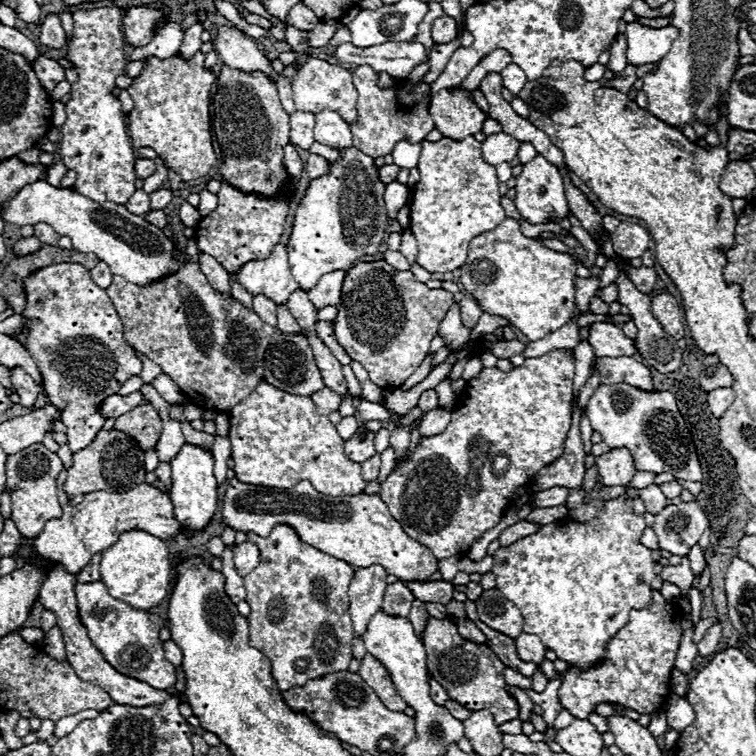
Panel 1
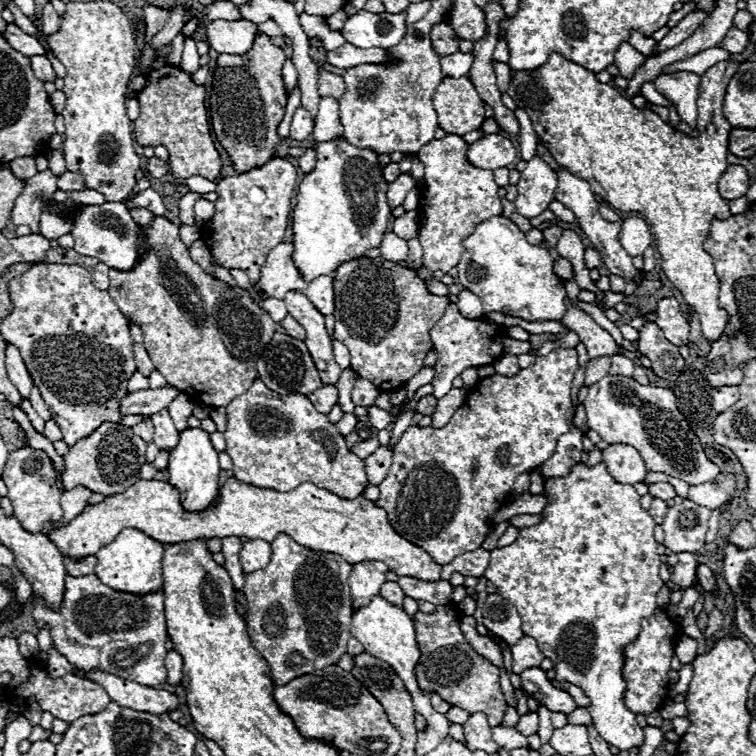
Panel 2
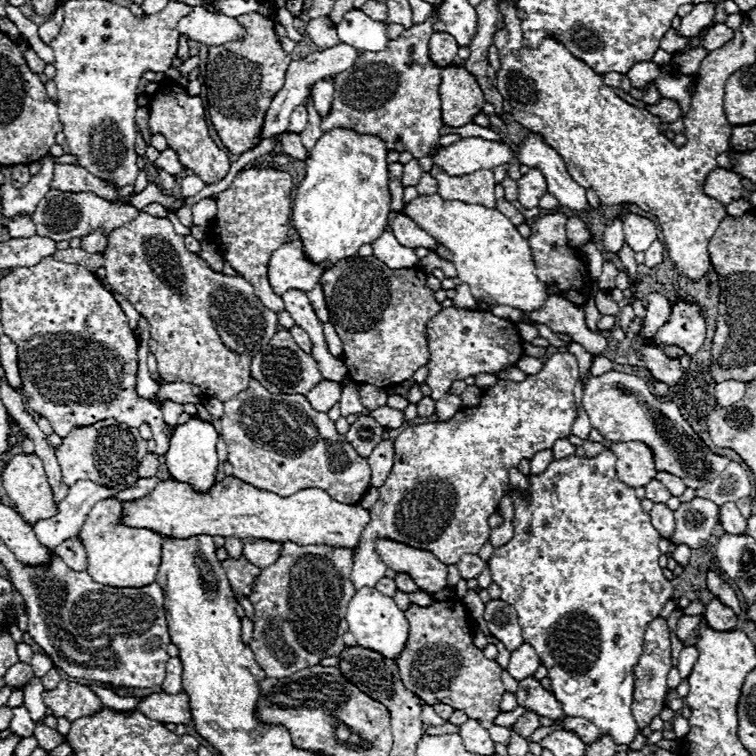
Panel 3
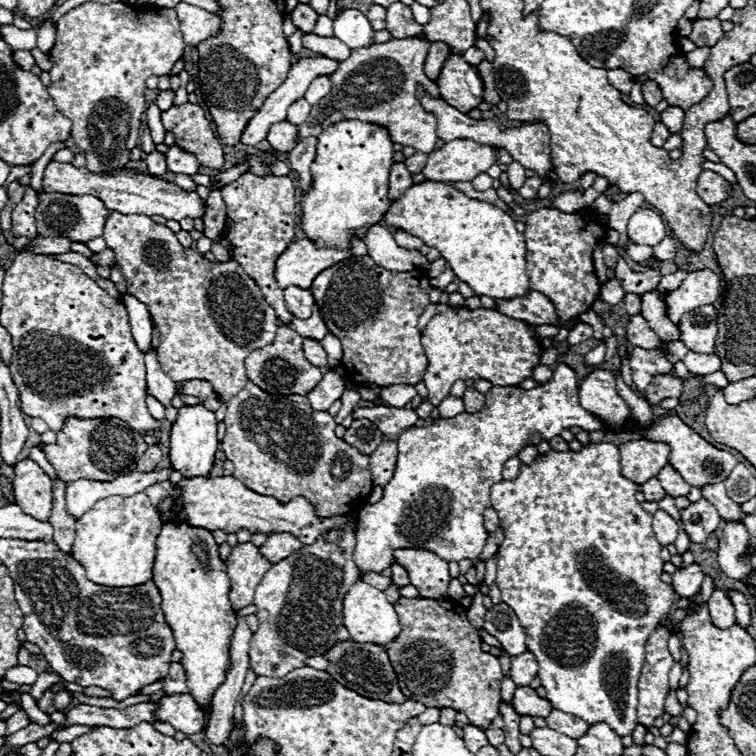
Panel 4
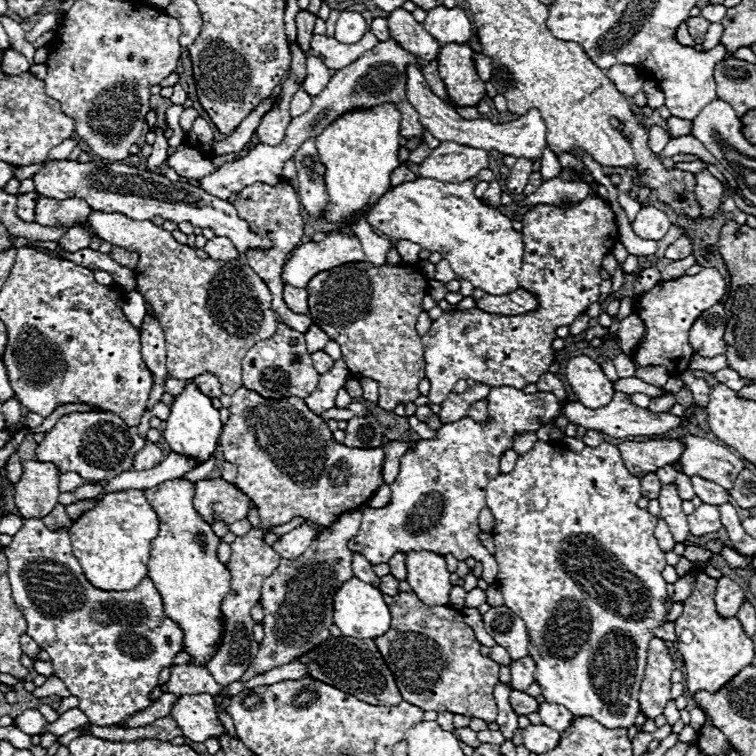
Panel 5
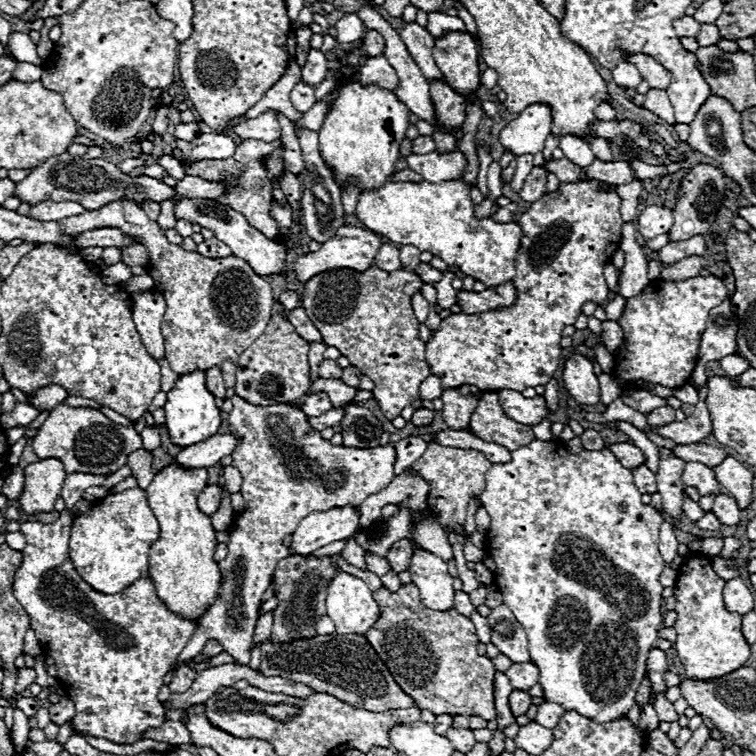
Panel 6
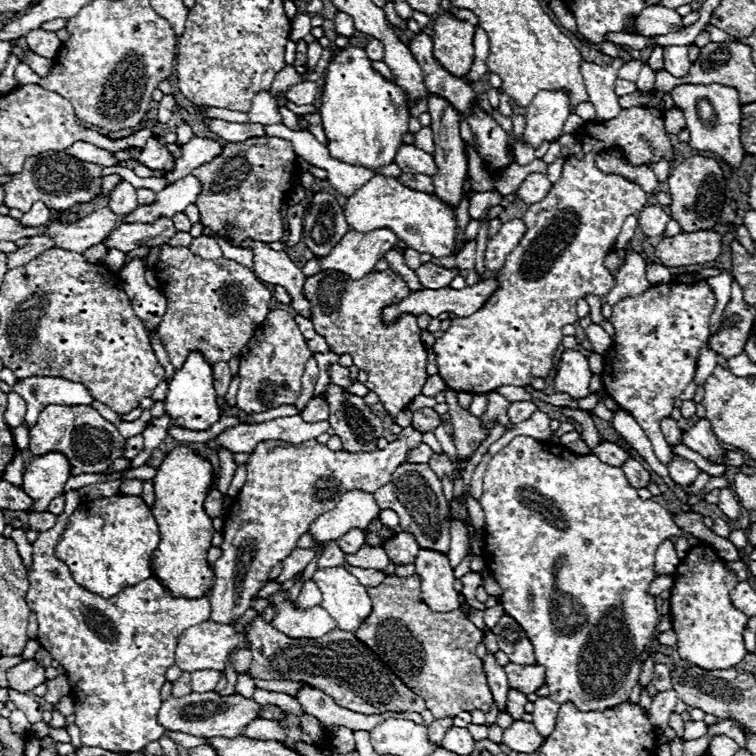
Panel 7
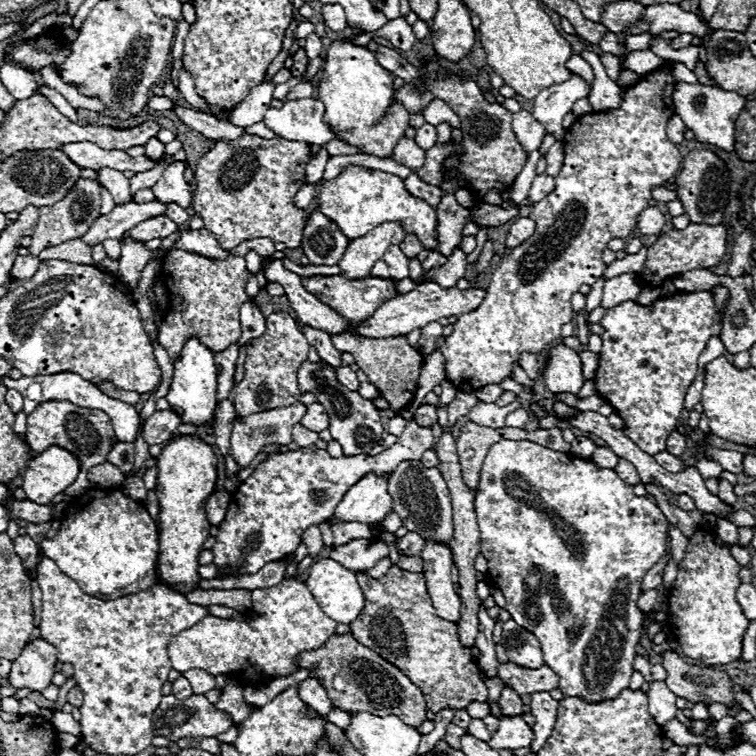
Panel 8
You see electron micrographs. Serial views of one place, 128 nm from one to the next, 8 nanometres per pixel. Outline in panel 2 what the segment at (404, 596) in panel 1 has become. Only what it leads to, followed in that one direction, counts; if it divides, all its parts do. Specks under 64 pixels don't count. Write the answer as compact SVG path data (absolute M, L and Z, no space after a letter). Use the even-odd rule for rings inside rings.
M384 582L382 584L382 588L380 588L380 596L382 598L386 598L388 602L392 602L394 606L398 606L398 608L404 608L404 592L402 592L402 588L396 584L396 582Z

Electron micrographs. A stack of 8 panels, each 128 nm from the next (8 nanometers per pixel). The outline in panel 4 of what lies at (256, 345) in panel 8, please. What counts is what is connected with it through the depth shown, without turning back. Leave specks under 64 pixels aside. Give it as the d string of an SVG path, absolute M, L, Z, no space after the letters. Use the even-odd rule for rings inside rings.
M288 326L278 328L272 344L248 354L246 374L252 382L256 382L262 390L268 390L270 394L302 394L302 396L306 396L308 390L312 390L320 382L320 378L324 376L318 366L310 364L304 358L302 336L296 334L294 330L290 330Z

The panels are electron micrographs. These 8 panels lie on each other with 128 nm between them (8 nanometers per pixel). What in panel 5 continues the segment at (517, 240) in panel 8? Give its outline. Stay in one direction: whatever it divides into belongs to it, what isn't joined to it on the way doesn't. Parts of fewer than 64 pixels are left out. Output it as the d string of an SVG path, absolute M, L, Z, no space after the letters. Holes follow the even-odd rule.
M482 170L472 182L438 182L432 178L418 178L388 190L370 212L366 220L396 240L412 240L424 250L440 252L450 262L452 270L468 280L474 288L492 296L504 296L520 288L518 274L522 270L524 242L522 234L512 228L512 220L500 210L482 204L474 196L476 182L496 180L492 170Z

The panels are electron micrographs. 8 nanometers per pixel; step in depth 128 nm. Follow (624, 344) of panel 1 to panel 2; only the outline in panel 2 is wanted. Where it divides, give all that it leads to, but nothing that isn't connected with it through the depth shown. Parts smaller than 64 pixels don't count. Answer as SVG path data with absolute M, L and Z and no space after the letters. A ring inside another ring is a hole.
M568 300L568 314L564 314L562 324L578 334L578 338L584 342L590 358L616 356L620 352L620 346L614 342L614 338L604 328L600 328L586 312L572 306L570 300Z

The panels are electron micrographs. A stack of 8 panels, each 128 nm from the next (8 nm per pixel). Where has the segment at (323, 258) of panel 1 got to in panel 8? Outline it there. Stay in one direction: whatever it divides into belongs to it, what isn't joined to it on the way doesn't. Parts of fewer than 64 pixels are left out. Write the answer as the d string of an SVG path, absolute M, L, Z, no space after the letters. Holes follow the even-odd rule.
M336 40L328 48L326 66L320 74L320 84L318 84L318 100L326 108L324 122L334 130L336 140L356 146L364 154L372 154L378 158L390 158L396 142L404 136L404 130L408 128L408 110L402 108L400 102L394 102L392 76L388 74L386 68L382 68L376 62L374 52L370 52L364 46L354 46L350 40Z

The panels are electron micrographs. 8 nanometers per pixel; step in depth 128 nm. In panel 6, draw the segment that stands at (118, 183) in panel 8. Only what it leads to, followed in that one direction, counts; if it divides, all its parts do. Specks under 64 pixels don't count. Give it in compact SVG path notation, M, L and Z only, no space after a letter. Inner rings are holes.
M128 200L112 202L100 210L84 212L60 220L62 234L80 234L90 228L118 228L124 236L138 238L146 246L150 262L148 274L166 300L166 314L162 318L162 336L166 344L166 360L170 368L182 376L196 370L208 370L218 366L224 374L224 386L234 388L240 354L264 334L274 308L272 286L258 276L244 260L236 256L228 258L204 258L198 252L186 252L182 246L174 246L164 236L164 230L150 220L140 206Z

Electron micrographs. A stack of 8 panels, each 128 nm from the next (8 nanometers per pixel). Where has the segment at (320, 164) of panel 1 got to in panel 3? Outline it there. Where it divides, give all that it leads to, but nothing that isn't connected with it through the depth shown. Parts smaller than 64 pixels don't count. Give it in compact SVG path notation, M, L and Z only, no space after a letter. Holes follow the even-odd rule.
M284 132L284 134L280 136L280 144L282 144L282 148L284 148L284 154L288 154L288 156L300 160L300 162L304 162L304 160L308 158L308 152L306 152L302 140L300 140L300 134Z

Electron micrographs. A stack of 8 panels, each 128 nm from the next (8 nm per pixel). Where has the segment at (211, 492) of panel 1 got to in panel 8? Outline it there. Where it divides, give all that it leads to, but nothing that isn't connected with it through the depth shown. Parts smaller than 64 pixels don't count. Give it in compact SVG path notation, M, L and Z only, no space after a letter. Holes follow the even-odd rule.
M190 338L182 350L182 356L178 362L174 362L174 378L168 390L168 404L172 410L176 410L184 424L196 424L202 426L210 420L214 420L216 410L216 362L214 354L198 342L198 338Z

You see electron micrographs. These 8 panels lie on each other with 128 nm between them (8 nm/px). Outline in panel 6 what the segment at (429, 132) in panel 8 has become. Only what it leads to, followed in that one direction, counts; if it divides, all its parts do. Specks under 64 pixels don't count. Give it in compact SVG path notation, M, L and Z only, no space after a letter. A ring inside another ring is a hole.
M418 136L418 138L414 140L414 148L412 148L414 154L430 154L432 150L436 150L436 144L434 144L432 138L428 138L428 136Z

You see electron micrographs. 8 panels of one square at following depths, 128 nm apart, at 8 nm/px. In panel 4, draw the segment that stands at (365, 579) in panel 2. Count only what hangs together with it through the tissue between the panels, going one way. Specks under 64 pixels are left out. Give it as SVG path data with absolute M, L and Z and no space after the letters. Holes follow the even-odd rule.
M558 364L558 368L552 372L552 378L546 382L546 384L542 384L542 386L536 386L536 388L532 388L532 390L522 390L520 386L492 386L488 392L486 392L486 402L484 402L484 408L480 410L480 414L466 414L466 412L462 412L462 414L458 414L456 418L448 418L448 420L444 420L444 418L438 418L434 424L430 424L430 426L412 426L412 428L408 428L408 430L404 430L402 434L400 434L400 438L396 440L396 444L398 444L398 460L396 460L396 470L394 470L394 476L392 476L392 480L388 482L388 486L384 486L384 496L382 496L382 500L380 502L376 502L376 504L368 504L368 506L362 506L360 508L360 522L358 522L358 530L356 530L356 550L354 550L354 562L356 562L356 566L358 566L358 570L360 572L382 572L384 568L388 568L390 564L392 564L392 550L396 550L396 548L422 548L422 550L430 550L430 552L434 552L434 554L438 554L440 558L444 558L444 560L448 560L448 562L460 562L460 560L464 560L464 558L468 558L468 560L478 560L478 556L480 556L480 552L482 552L482 548L484 548L484 544L486 544L486 538L488 538L488 532L486 532L486 528L484 528L484 510L486 508L490 508L492 506L492 502L490 502L490 488L492 488L492 484L494 482L502 482L502 466L504 466L504 462L508 460L508 458L512 458L512 456L518 456L518 452L524 448L524 446L538 446L542 440L550 440L550 438L554 438L554 436L560 436L560 432L562 430L568 430L568 428L572 428L572 426L580 426L580 428L584 428L584 430L588 430L588 432L592 432L592 430L602 430L602 422L596 418L596 416L592 416L592 414L588 414L582 406L580 406L580 402L578 402L578 390L576 390L576 372L568 366L568 364Z

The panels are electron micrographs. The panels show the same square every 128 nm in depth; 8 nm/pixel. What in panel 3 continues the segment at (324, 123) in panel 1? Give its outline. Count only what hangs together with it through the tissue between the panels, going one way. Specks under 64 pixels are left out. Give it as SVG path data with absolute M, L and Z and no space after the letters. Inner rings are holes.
M326 80L316 82L316 86L312 90L312 100L314 100L314 106L320 112L320 116L326 116L330 112L332 100L334 100L334 86L332 86L332 82L326 82Z

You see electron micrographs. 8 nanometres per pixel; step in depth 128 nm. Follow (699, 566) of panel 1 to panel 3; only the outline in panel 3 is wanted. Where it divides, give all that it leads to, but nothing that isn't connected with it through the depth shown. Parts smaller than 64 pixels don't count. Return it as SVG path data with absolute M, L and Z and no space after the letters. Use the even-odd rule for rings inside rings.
M708 570L706 572L706 584L708 584L708 590L720 600L720 602L724 602L726 606L730 606L736 614L740 614L740 602L738 602L738 598L736 598L736 594L734 594L734 590L718 576L718 574L714 574L712 570Z

